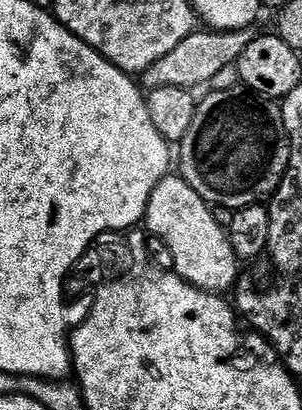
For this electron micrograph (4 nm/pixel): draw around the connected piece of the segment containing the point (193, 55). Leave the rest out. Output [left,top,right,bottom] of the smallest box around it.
[143,28,256,90]

